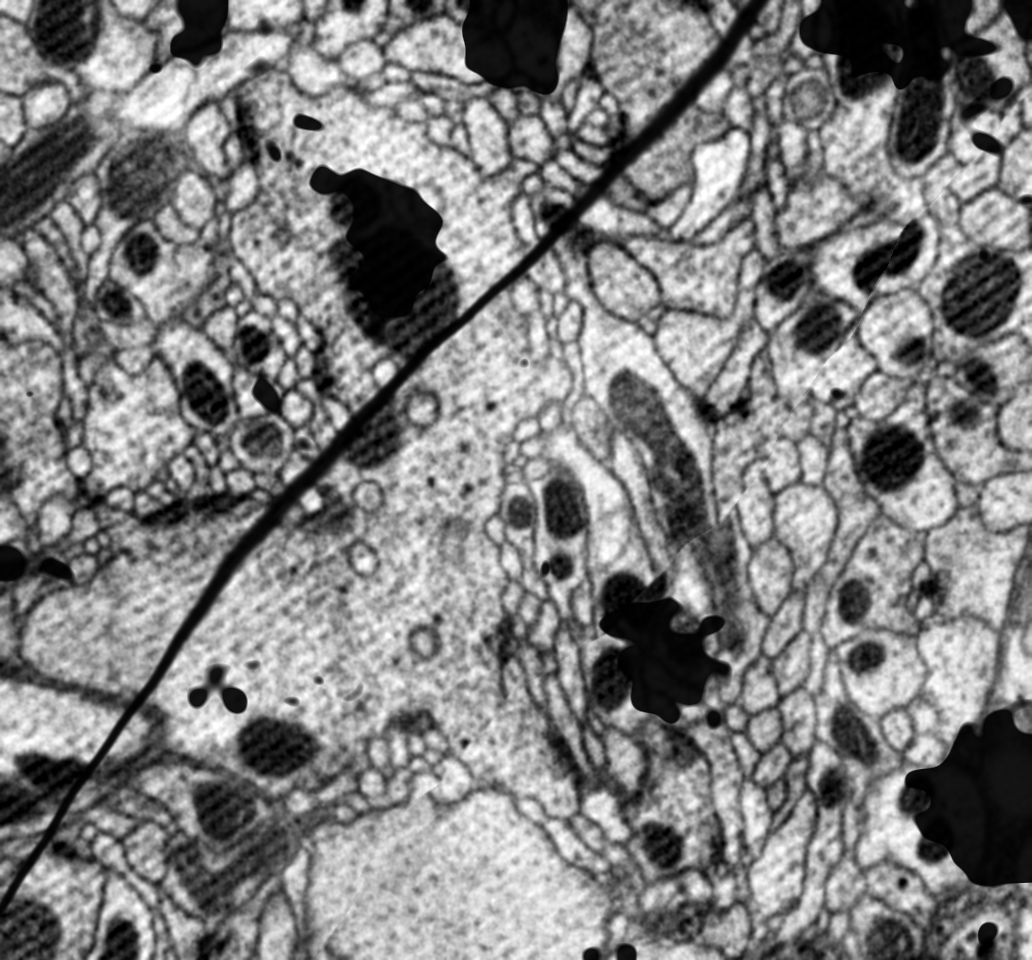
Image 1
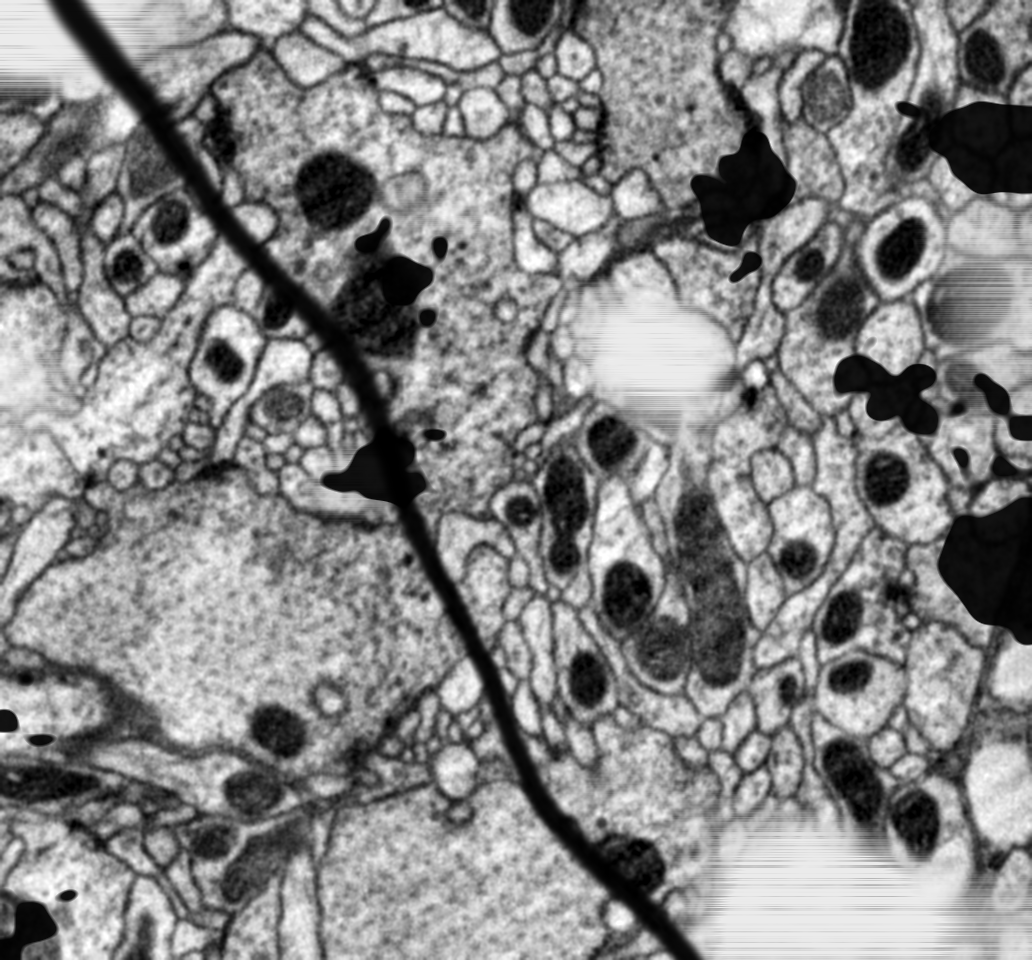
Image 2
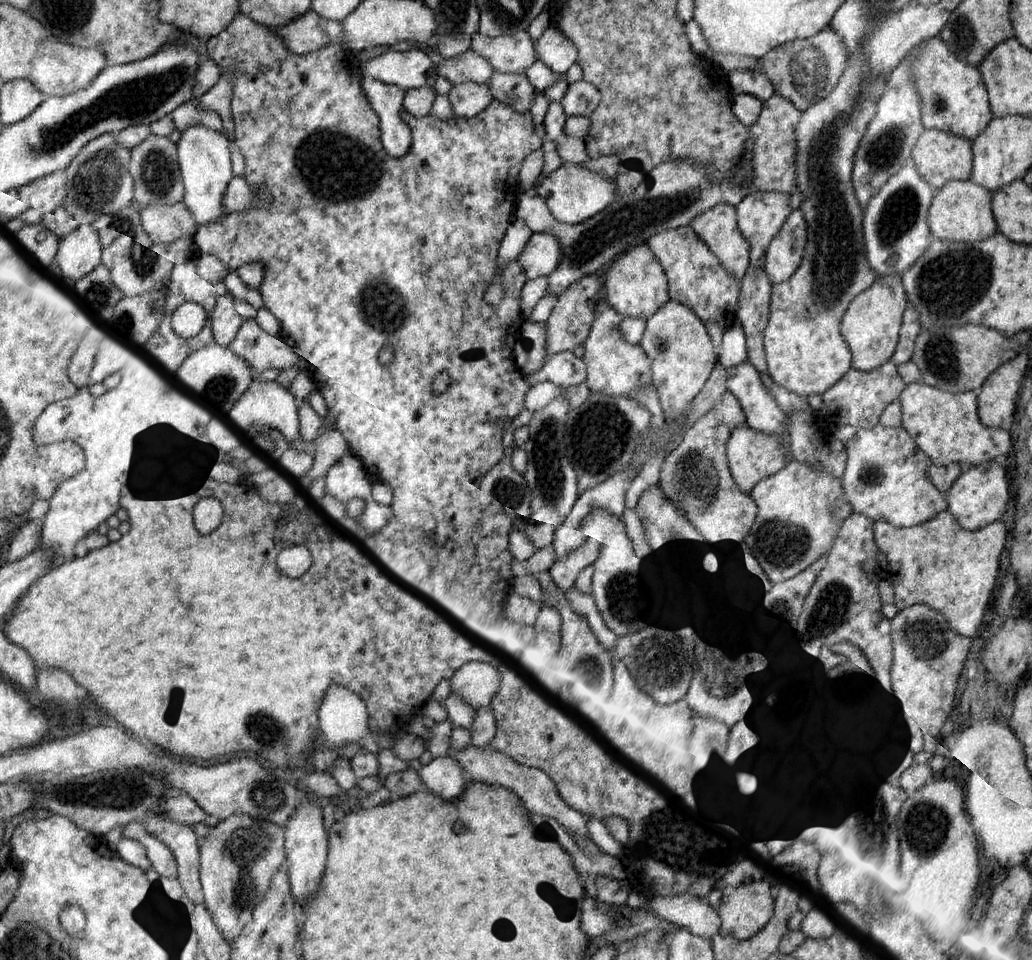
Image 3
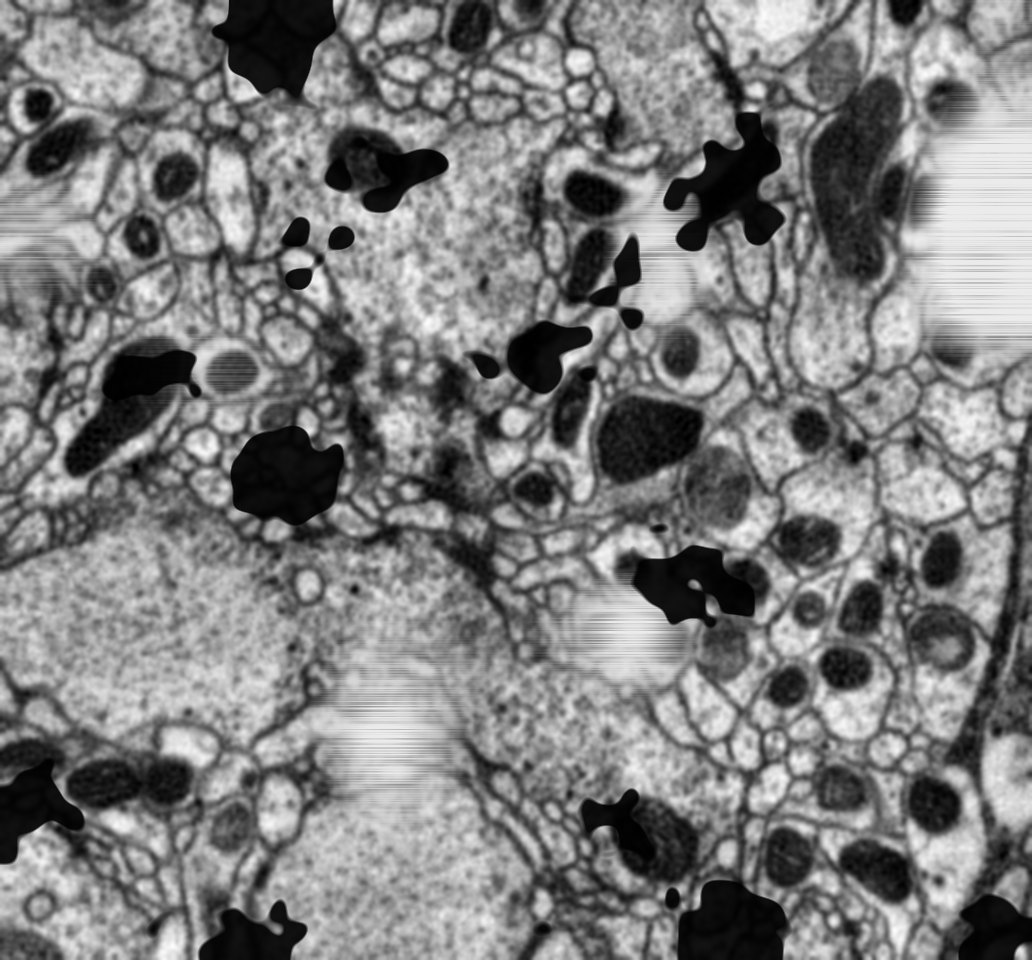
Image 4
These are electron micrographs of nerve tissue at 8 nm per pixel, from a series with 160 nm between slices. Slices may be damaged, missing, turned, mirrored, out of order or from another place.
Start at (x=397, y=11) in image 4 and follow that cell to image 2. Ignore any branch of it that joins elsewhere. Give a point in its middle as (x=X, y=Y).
(x=435, y=36)

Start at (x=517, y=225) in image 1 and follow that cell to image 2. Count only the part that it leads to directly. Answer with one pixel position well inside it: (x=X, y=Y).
(x=533, y=258)

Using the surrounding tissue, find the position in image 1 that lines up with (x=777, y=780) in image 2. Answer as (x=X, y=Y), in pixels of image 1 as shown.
(x=795, y=760)

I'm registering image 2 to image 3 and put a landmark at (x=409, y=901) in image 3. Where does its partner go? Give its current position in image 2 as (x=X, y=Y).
(x=399, y=888)

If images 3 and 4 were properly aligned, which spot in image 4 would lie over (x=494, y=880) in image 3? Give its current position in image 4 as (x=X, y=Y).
(x=469, y=878)

